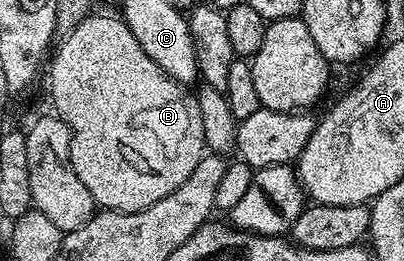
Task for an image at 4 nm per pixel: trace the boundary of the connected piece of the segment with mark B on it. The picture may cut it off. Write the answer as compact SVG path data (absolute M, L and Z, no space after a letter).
M89 16L62 40L54 46L49 61L51 101L55 104L54 116L60 117L71 132L71 162L77 179L89 187L96 206L104 210L132 213L153 207L157 199L165 199L169 191L177 191L205 155L205 131L196 94L165 75L141 51L141 43L133 39L133 31L118 16Z

